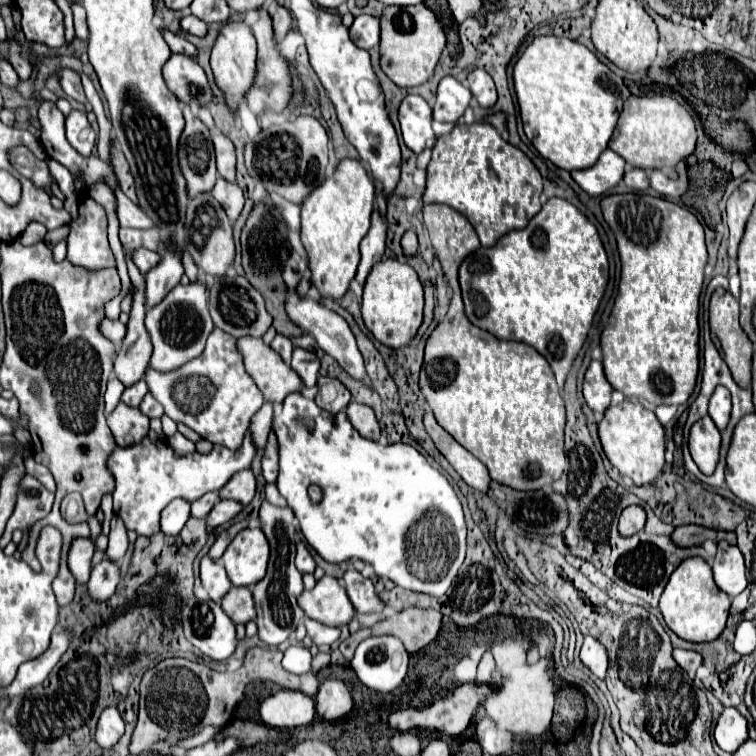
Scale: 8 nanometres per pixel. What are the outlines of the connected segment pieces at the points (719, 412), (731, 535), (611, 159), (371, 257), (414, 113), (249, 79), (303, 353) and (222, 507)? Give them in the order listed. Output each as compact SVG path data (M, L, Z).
M719 386L709 402L709 416L719 426L719 430L725 430L731 418L731 394L727 388Z
M689 524L689 526L679 526L675 528L675 532L671 534L673 542L677 546L701 546L705 540L727 540L729 544L735 544L737 542L737 536L735 532L723 532L723 530L711 530L711 528L705 528L705 526L695 526L695 524Z
M607 148L599 156L595 166L585 170L573 170L571 176L589 196L603 196L607 190L619 184L619 180L623 178L623 170L625 170L623 158Z
M375 210L371 216L371 228L367 232L367 236L361 242L361 262L359 262L359 270L357 270L357 282L365 282L365 278L369 276L371 268L383 258L385 252L385 232L387 232L387 220L383 220L379 216L379 212Z
M407 96L399 108L401 136L409 150L421 154L435 140L431 130L431 106L421 96Z
M245 22L223 24L223 28L219 30L219 36L213 44L213 50L211 50L211 68L215 72L215 80L217 80L219 88L225 92L225 100L231 110L239 108L239 104L245 98L245 92L249 90L249 86L255 80L255 54L257 54L257 46L255 46L255 36L253 36L249 24L245 24Z
M295 348L293 350L293 362L291 368L299 374L299 378L303 380L303 384L307 388L313 388L317 384L319 378L319 358L303 348Z
M219 500L217 506L213 506L213 510L209 512L209 516L205 518L209 528L217 528L225 522L229 522L233 516L237 516L241 512L241 504L233 502L233 500Z

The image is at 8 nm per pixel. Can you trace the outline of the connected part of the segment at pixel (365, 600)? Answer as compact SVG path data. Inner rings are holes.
M348 569L341 579L347 595L359 614L382 613L386 605L377 598L374 584L358 571Z

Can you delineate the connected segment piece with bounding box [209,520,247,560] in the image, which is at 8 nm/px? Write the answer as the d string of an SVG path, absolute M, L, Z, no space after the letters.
M243 520L243 522L237 522L237 524L233 524L231 528L223 530L223 532L217 536L217 540L213 542L213 546L211 546L211 550L209 550L209 556L211 556L213 560L219 560L219 558L223 556L225 548L229 546L229 542L235 538L235 534L237 534L241 528L245 528L245 526L247 526L247 520Z

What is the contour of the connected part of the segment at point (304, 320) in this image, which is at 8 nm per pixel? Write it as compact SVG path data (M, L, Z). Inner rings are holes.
M289 294L289 296L287 296L287 314L289 314L289 318L291 318L297 326L301 326L307 334L311 334L311 336L317 340L319 348L325 350L329 356L333 356L333 358L347 370L347 374L351 374L353 378L357 378L357 380L363 382L363 384L369 384L369 376L367 376L367 372L365 372L363 356L361 356L361 352L359 352L359 348L357 348L357 344L355 344L355 336L353 336L349 324L345 322L345 318L341 318L341 316L335 314L333 310L321 306L317 300L299 298L297 294Z

